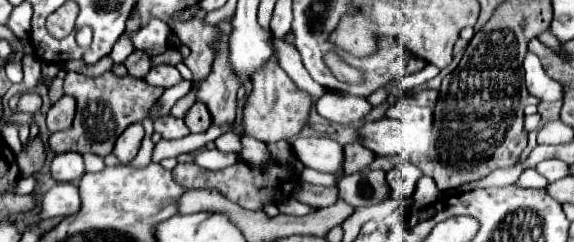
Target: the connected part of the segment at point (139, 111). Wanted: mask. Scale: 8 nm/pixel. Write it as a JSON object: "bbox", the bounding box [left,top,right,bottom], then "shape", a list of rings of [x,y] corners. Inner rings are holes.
{"bbox":[48,71,164,157],"shape":[[[68,71],[64,83],[66,83],[64,93],[76,99],[76,117],[70,129],[56,131],[50,135],[48,143],[54,153],[76,151],[76,153],[94,153],[100,157],[110,155],[114,141],[120,137],[120,133],[128,125],[146,119],[150,115],[150,107],[154,105],[154,101],[164,93],[164,89],[152,87],[144,79],[136,79],[130,75],[116,77],[112,71],[106,71],[104,75],[94,79],[82,73]]]}

